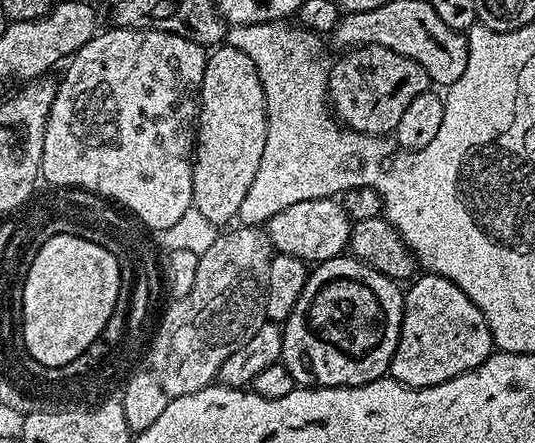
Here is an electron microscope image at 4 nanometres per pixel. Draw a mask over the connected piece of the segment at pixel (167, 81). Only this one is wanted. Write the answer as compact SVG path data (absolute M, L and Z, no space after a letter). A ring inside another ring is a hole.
M107 27L99 31L79 52L69 57L65 65L66 73L57 81L58 93L52 102L52 110L48 114L48 126L44 130L46 139L47 162L40 169L40 176L48 185L63 184L63 189L78 190L80 185L89 185L100 191L100 196L115 205L121 206L130 216L142 221L147 229L160 234L168 226L172 226L192 208L192 153L195 151L196 125L198 123L198 106L204 82L204 66L208 55L207 49L188 38L180 38L171 32L160 30L136 30L135 28Z

